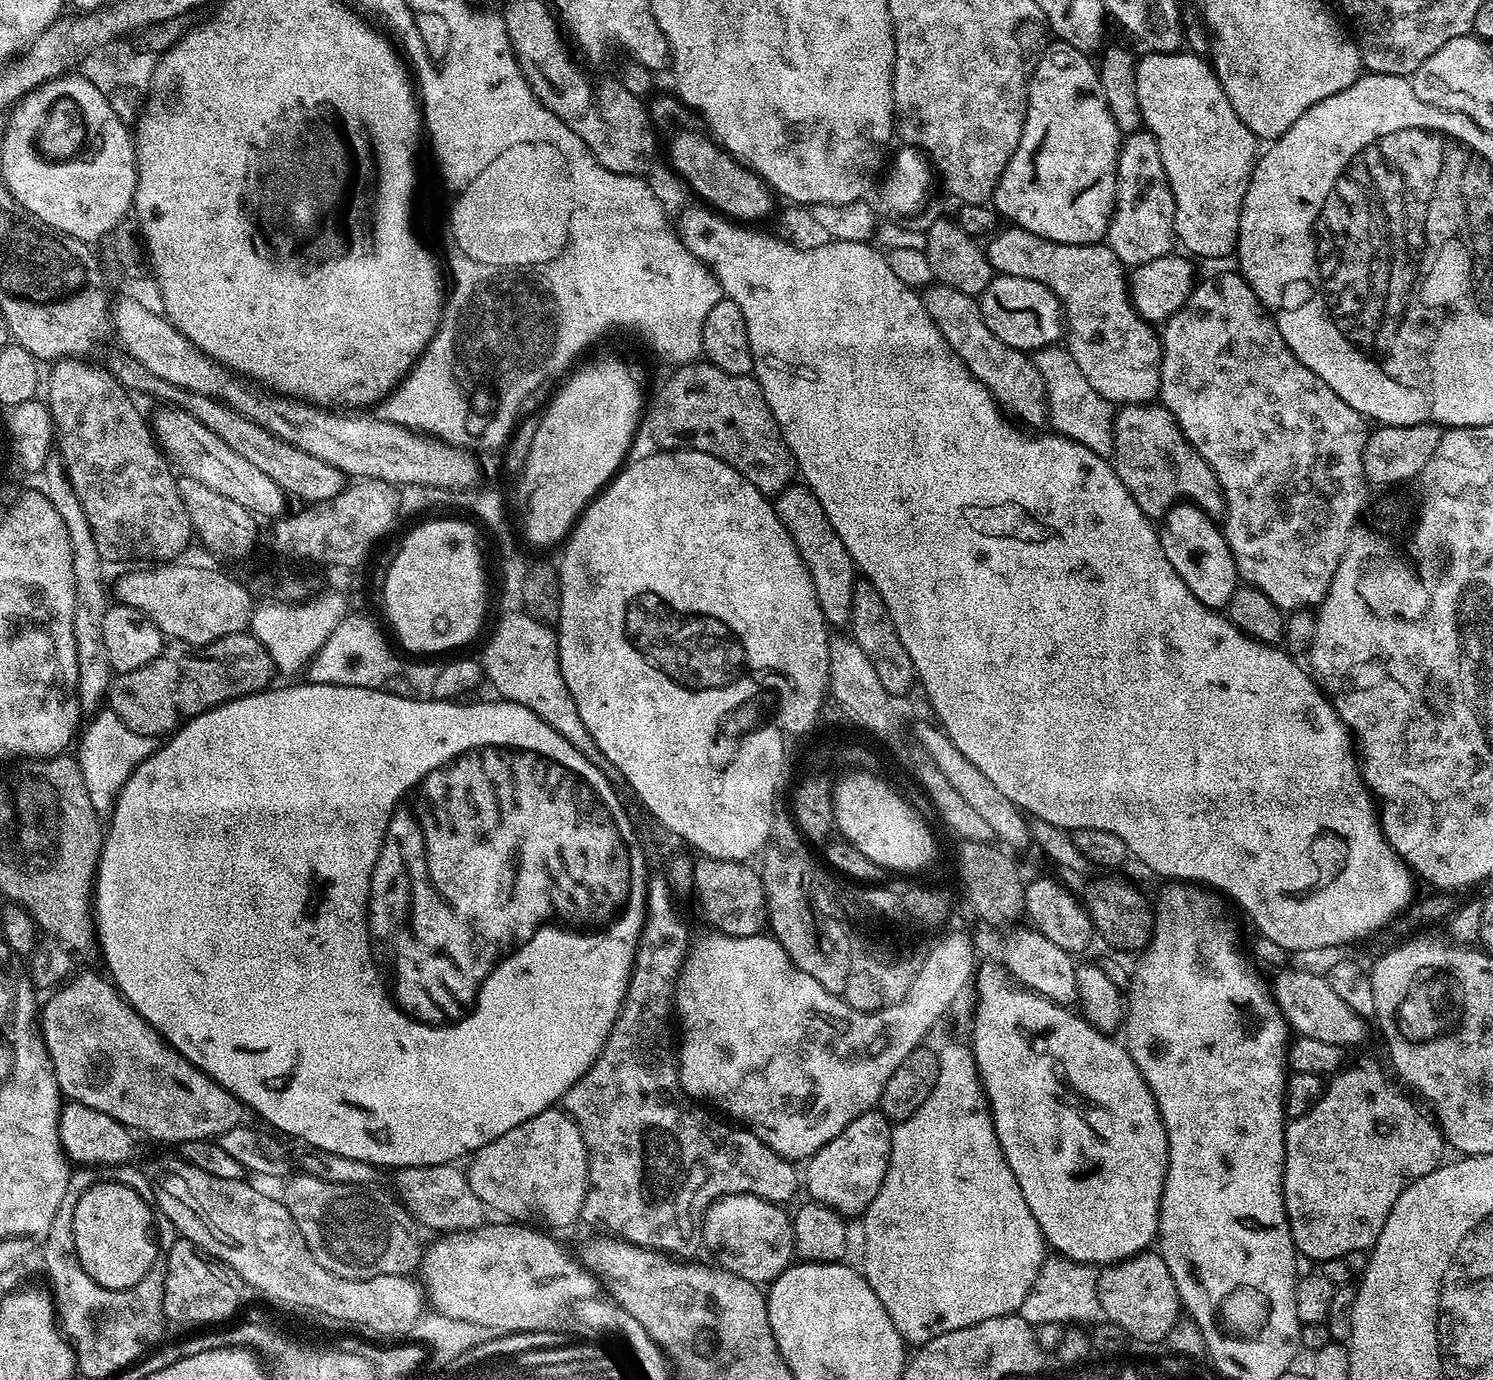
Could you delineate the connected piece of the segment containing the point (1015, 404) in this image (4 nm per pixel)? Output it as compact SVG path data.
M936 282L923 289L922 299L930 318L934 318L934 326L938 326L946 342L950 342L950 350L962 358L966 370L970 370L973 378L990 390L996 403L1009 417L1017 416L1021 425L1029 424L1032 428L1049 419L1048 395L1042 374L1038 374L1036 369L1035 359L1019 348L1006 346L1006 342L1002 342L1002 338L986 326L977 297L962 294L962 290L954 290L954 286Z

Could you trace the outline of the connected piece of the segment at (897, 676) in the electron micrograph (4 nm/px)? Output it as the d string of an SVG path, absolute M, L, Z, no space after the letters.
M860 582L856 585L850 636L858 646L862 646L862 650L866 650L870 662L874 662L874 670L889 696L904 698L912 688L917 687L914 662L910 654L906 654L906 646L902 646L902 638L898 638L894 618L890 618L890 610L886 610L886 602L882 602L882 594L878 594L873 584Z

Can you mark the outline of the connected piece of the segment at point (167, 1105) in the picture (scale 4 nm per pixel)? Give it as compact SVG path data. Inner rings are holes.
M80 972L73 980L68 980L48 1001L43 1001L42 1011L39 1013L40 1031L44 1034L46 1042L46 1050L50 1054L50 1062L54 1066L54 1078L60 1087L61 1097L67 1098L69 1101L85 1104L90 1106L90 1110L98 1110L102 1114L106 1114L110 1118L114 1118L114 1122L118 1122L122 1126L126 1126L133 1133L141 1132L144 1136L149 1136L152 1140L157 1140L160 1144L173 1144L179 1146L190 1142L191 1140L211 1140L219 1138L224 1132L232 1130L245 1123L246 1109L240 1103L240 1099L234 1094L230 1094L221 1084L214 1082L202 1070L195 1068L186 1058L182 1058L182 1054L178 1054L170 1045L165 1042L164 1037L156 1032L147 1022L146 1018L142 1018L128 1005L128 1001L120 995L116 985L111 979L99 976L96 972Z

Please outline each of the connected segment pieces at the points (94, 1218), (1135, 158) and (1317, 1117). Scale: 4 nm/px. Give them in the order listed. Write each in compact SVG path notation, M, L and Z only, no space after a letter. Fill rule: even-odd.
M106 1180L106 1182L98 1182L90 1188L85 1187L81 1191L78 1205L74 1208L72 1237L76 1257L80 1260L84 1272L98 1285L106 1289L130 1289L153 1271L154 1262L158 1256L158 1246L154 1234L150 1230L152 1212L154 1216L151 1203L128 1184Z
M1150 131L1130 132L1123 137L1120 156L1116 160L1116 208L1112 211L1112 220L1108 224L1106 243L1125 266L1154 262L1154 258L1167 256L1177 247L1174 194L1170 190L1170 182L1162 166L1158 142Z
M1376 1064L1341 1067L1327 1081L1312 1109L1287 1121L1284 1129L1284 1205L1292 1241L1301 1256L1323 1262L1342 1254L1371 1249L1400 1195L1418 1178L1445 1163L1446 1141L1439 1127L1416 1109L1417 1101L1411 1095L1404 1096L1405 1089L1389 1076Z

